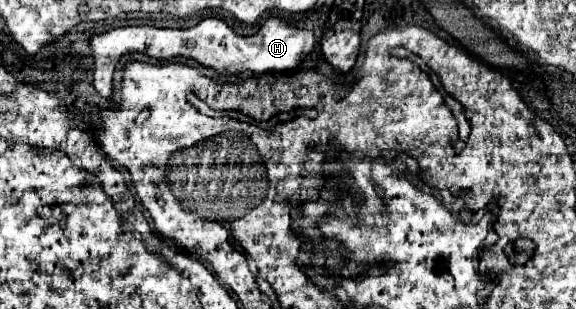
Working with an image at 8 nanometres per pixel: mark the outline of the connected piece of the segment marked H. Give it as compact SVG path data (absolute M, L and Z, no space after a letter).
M205 18L199 24L185 28L185 30L155 28L155 26L123 26L123 28L113 28L109 32L95 34L89 38L89 46L93 52L91 54L93 56L93 86L107 100L111 98L113 68L117 60L121 58L121 54L127 54L127 52L147 52L149 56L157 60L165 60L173 56L187 56L227 74L237 74L245 70L251 70L255 74L265 74L265 72L295 70L301 64L301 60L311 52L313 44L315 40L313 40L311 30L293 28L279 18L269 18L255 36L247 36L247 38L233 32L223 20L217 20L217 18Z

